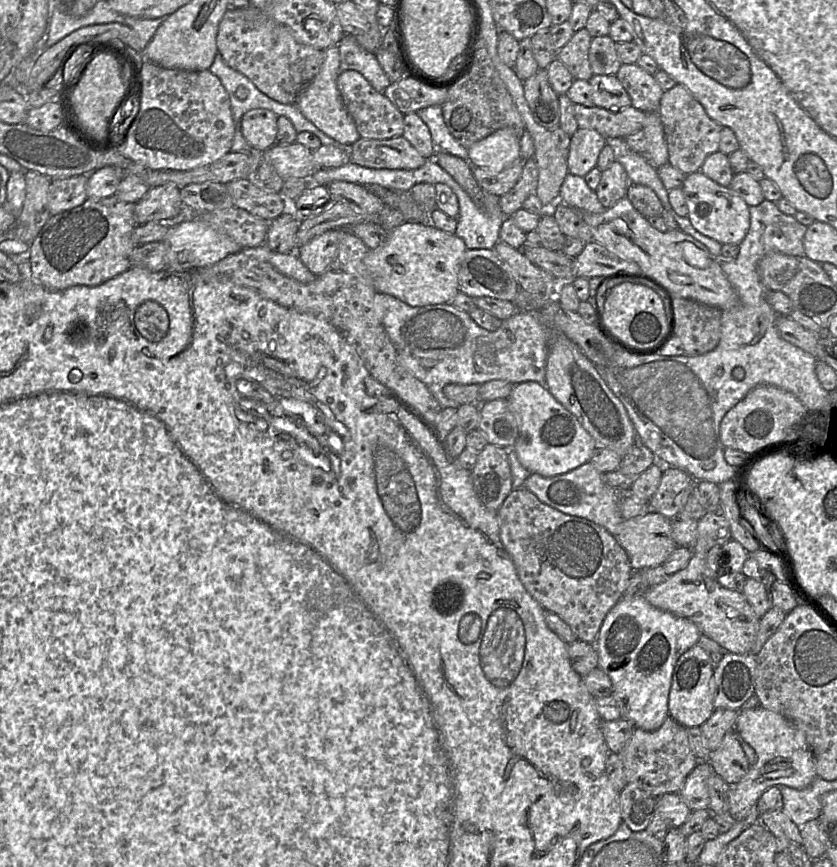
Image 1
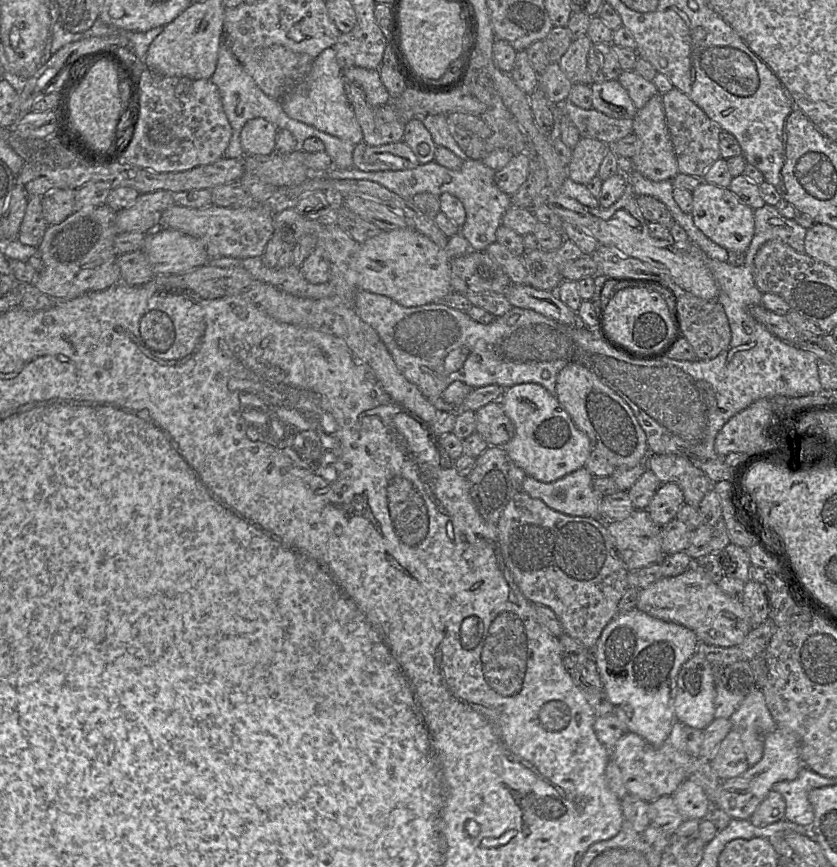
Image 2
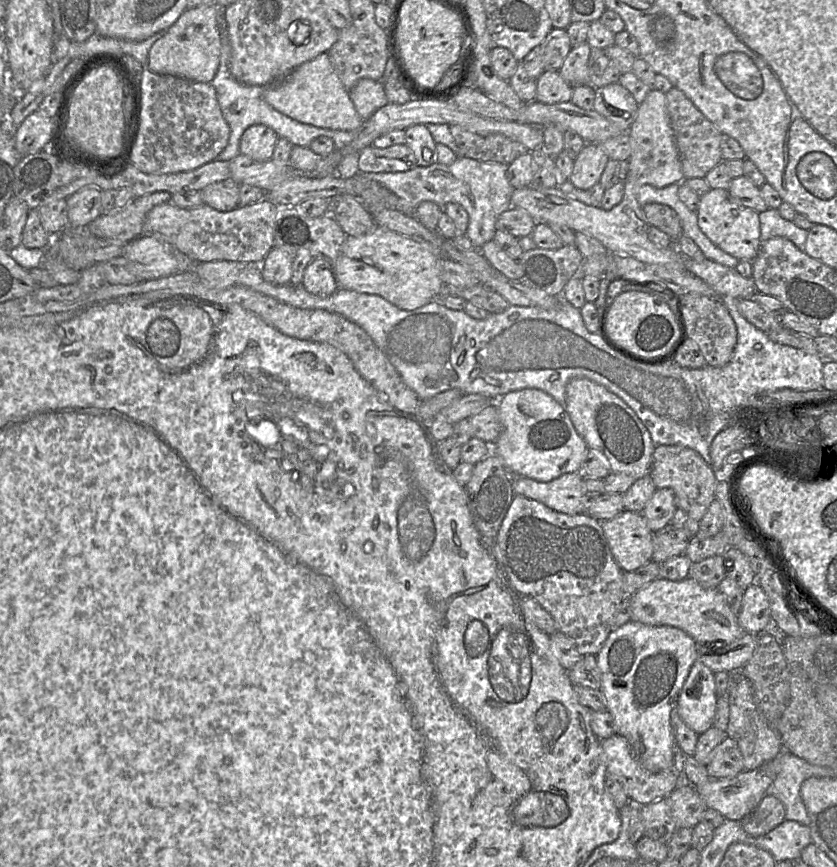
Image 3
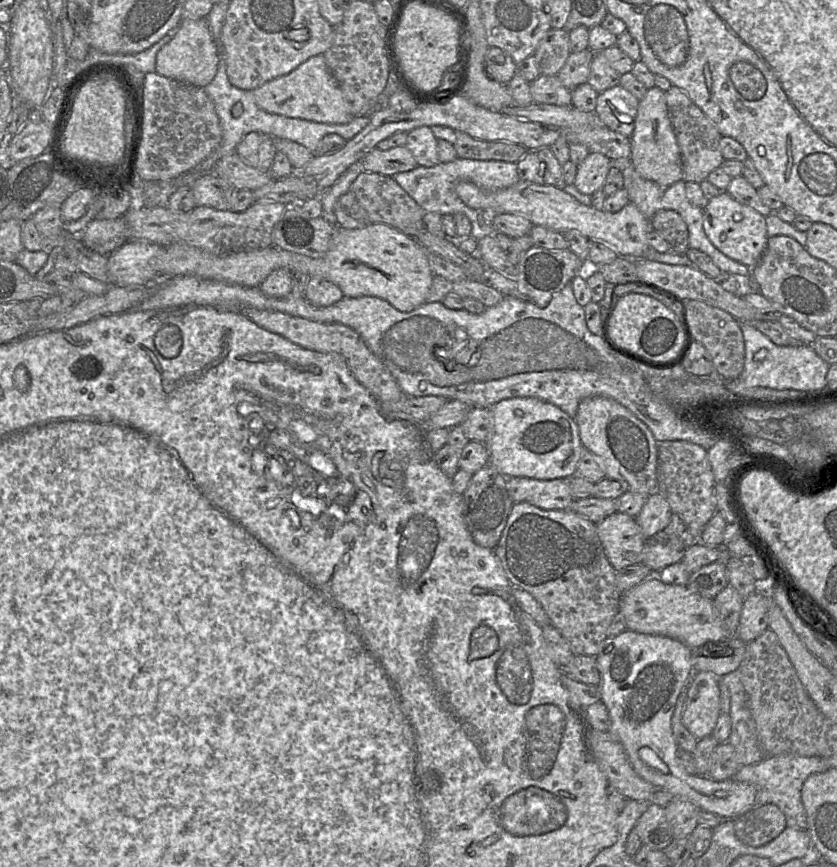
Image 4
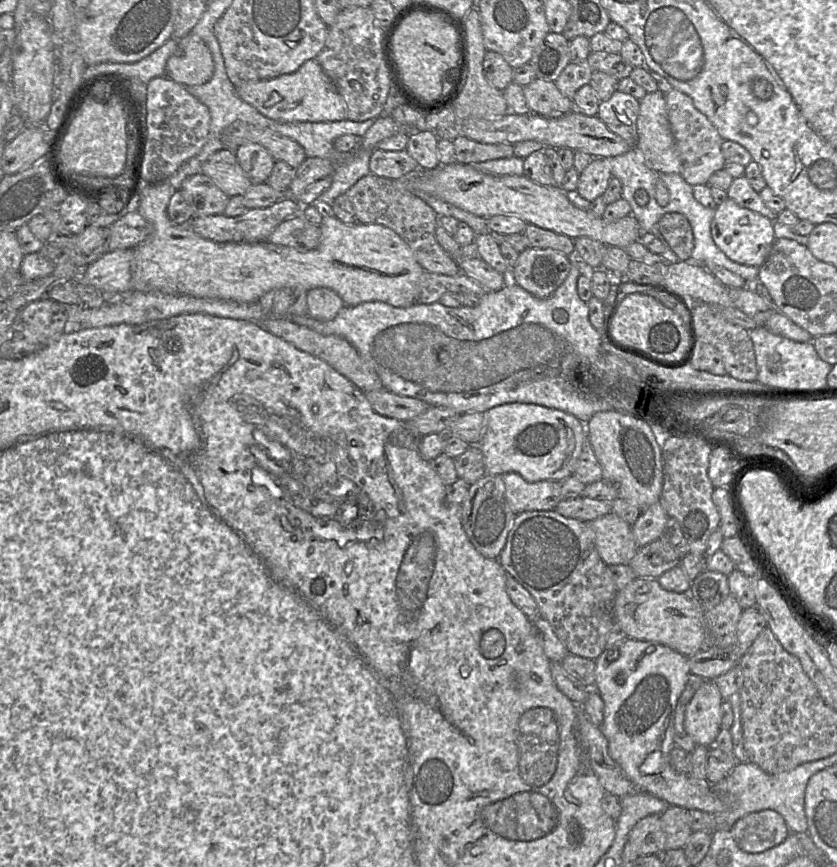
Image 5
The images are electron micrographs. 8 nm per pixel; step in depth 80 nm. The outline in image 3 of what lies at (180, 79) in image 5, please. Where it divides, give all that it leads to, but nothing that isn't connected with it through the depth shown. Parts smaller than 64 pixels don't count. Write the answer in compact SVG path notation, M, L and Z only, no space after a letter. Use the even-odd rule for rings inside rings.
M216 3L187 8L178 20L170 26L165 35L149 50L147 69L160 75L171 75L193 82L211 83L219 61L221 37L219 15L224 8Z

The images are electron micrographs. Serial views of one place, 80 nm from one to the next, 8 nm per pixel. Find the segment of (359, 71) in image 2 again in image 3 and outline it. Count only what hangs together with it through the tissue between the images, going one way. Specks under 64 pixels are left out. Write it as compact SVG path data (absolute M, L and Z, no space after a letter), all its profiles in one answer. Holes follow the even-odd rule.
M369 78L360 79L349 91L349 96L363 121L388 103L383 83Z

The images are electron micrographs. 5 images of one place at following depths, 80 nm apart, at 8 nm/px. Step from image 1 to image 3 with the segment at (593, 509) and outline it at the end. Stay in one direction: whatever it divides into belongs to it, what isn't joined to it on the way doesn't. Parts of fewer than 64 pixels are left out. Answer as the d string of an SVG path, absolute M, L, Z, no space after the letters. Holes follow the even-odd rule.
M581 472L567 473L549 482L517 477L513 482L516 495L539 501L552 510L575 515L585 513L589 501Z

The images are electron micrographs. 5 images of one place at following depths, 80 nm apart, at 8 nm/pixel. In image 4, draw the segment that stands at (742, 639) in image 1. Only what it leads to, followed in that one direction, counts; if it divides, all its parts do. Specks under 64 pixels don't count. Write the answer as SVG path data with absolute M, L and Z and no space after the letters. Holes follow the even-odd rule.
M652 575L622 593L619 612L625 618L627 630L666 636L682 642L692 650L708 642L728 639L722 621L714 608L713 600L700 596L686 585L666 584L658 575Z

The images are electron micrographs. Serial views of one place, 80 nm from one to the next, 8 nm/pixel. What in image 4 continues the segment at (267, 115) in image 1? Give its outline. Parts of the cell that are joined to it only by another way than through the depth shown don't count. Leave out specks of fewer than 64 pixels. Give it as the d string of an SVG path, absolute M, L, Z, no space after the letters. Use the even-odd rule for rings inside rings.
M250 132L238 144L235 153L245 164L269 172L276 154L274 138L261 132Z

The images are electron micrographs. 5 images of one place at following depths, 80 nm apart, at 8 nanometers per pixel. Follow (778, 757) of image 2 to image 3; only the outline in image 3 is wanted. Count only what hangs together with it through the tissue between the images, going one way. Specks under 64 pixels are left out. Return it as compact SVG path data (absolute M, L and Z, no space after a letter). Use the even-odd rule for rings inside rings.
M756 769L694 787L708 809L718 811L726 820L741 822L767 795L771 783L770 777Z

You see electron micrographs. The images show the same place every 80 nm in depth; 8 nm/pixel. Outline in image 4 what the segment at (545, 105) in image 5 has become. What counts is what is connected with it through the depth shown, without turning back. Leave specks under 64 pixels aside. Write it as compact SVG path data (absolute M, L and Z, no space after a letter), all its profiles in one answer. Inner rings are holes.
M539 75L530 82L530 93L534 103L572 105L572 90L564 86L557 75Z

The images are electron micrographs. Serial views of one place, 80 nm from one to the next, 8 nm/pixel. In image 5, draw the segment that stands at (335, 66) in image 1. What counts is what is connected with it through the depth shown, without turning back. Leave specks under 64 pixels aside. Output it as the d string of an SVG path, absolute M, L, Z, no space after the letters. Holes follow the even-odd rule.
M317 59L307 60L297 71L276 78L247 81L236 87L238 96L262 115L279 122L334 122L346 119L346 107L332 80Z

